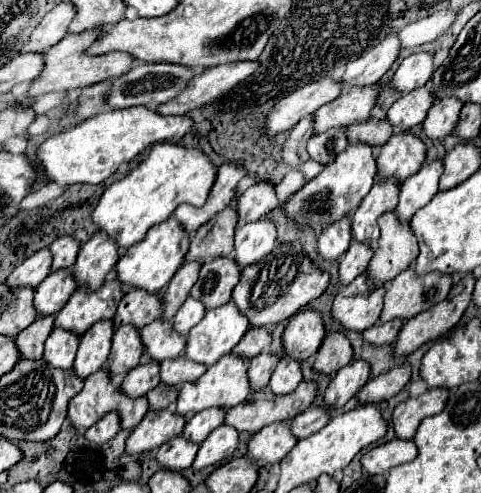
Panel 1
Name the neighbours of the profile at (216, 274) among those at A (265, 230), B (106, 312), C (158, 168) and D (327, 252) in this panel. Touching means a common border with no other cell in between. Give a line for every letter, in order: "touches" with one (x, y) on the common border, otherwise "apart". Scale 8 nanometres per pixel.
A: touches (236, 263)
B: apart
C: apart
D: apart

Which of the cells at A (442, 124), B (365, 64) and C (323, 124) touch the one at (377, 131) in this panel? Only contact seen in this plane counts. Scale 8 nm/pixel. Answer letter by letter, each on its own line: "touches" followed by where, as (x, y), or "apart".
A: apart
B: apart
C: touches (357, 122)

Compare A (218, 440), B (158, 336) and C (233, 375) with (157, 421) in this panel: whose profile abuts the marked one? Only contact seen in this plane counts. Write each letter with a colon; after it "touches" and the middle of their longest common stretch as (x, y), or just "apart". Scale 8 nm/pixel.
A: apart
B: apart
C: touches (178, 414)

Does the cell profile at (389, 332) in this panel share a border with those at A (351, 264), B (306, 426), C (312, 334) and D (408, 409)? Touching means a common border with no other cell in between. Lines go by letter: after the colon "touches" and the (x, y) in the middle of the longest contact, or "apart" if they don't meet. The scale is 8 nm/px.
A: apart
B: apart
C: apart
D: apart

